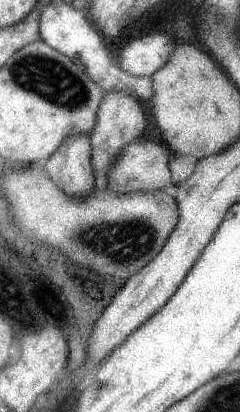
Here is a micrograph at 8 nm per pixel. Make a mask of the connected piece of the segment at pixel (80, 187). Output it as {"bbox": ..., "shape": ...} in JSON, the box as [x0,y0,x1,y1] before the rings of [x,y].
{"bbox":[41,136,95,198],"shape":[[[89,136],[64,138],[60,148],[56,148],[41,165],[64,196],[82,198],[95,189]]]}

